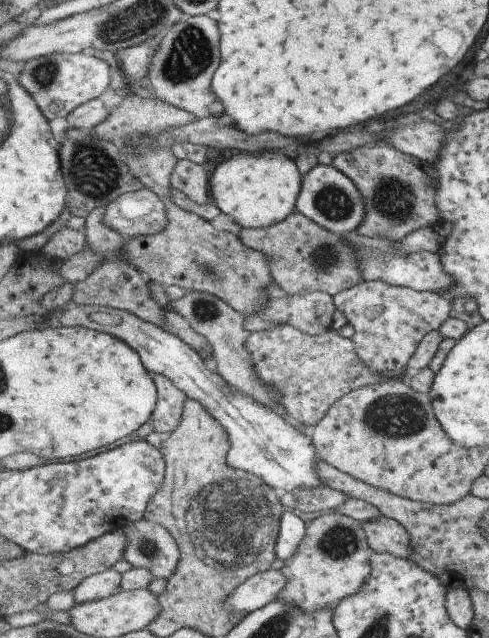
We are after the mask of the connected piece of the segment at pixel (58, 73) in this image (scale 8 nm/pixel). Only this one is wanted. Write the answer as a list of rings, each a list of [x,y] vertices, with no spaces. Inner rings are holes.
[[[88,52],[82,53],[54,53],[50,56],[38,57],[25,63],[20,73],[19,81],[22,86],[36,99],[44,116],[48,120],[67,118],[85,102],[97,99],[106,92],[108,86],[113,86],[110,78],[117,72],[115,65],[109,58],[107,61],[93,57]]]

